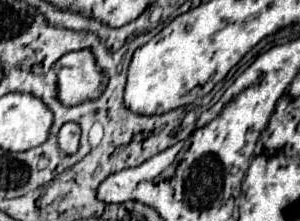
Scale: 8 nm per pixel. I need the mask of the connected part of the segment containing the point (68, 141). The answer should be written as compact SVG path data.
M65 124L61 130L59 130L59 148L65 152L65 154L75 154L79 150L79 136L81 136L81 128L79 124Z

